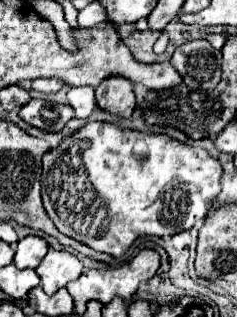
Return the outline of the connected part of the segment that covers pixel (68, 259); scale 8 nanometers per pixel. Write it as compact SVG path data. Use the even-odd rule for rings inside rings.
M49 248L41 264L37 266L37 274L41 276L41 286L47 294L57 292L59 288L67 286L67 282L75 280L83 272L83 262L67 252L67 250L55 250Z

